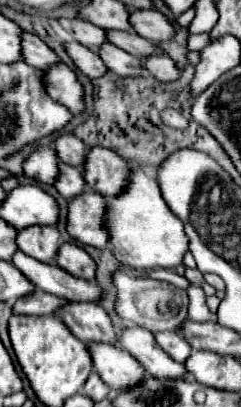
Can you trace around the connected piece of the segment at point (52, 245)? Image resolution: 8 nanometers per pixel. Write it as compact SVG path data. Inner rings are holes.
M32 225L26 229L20 229L16 235L16 245L22 253L28 257L34 257L38 261L54 261L54 255L58 251L58 239L60 233L52 225Z

